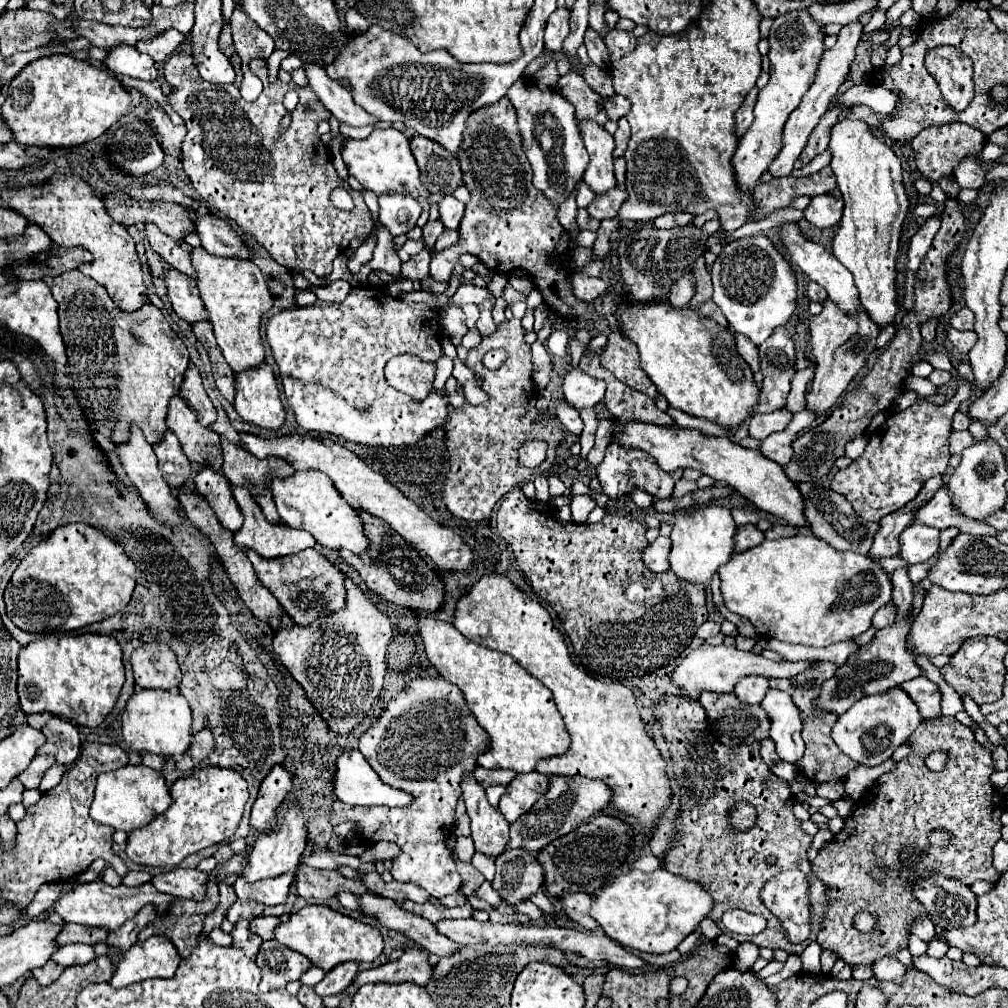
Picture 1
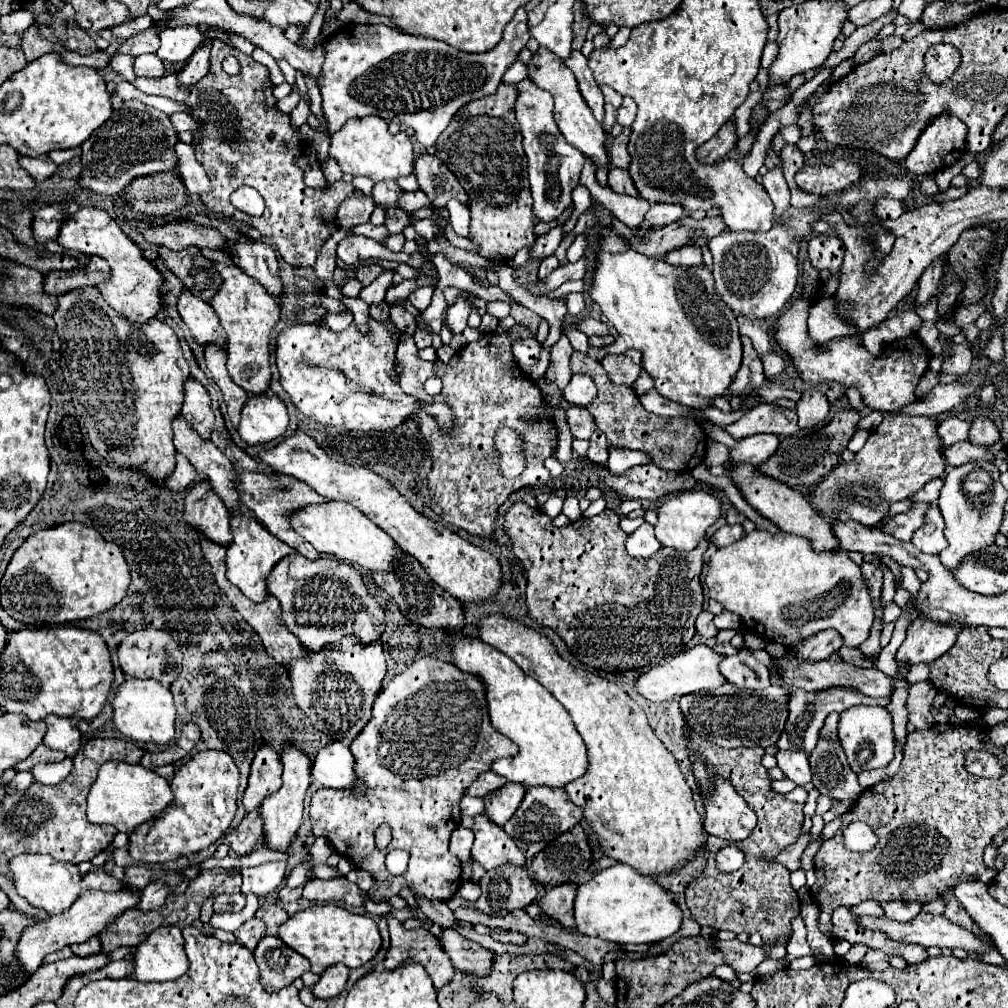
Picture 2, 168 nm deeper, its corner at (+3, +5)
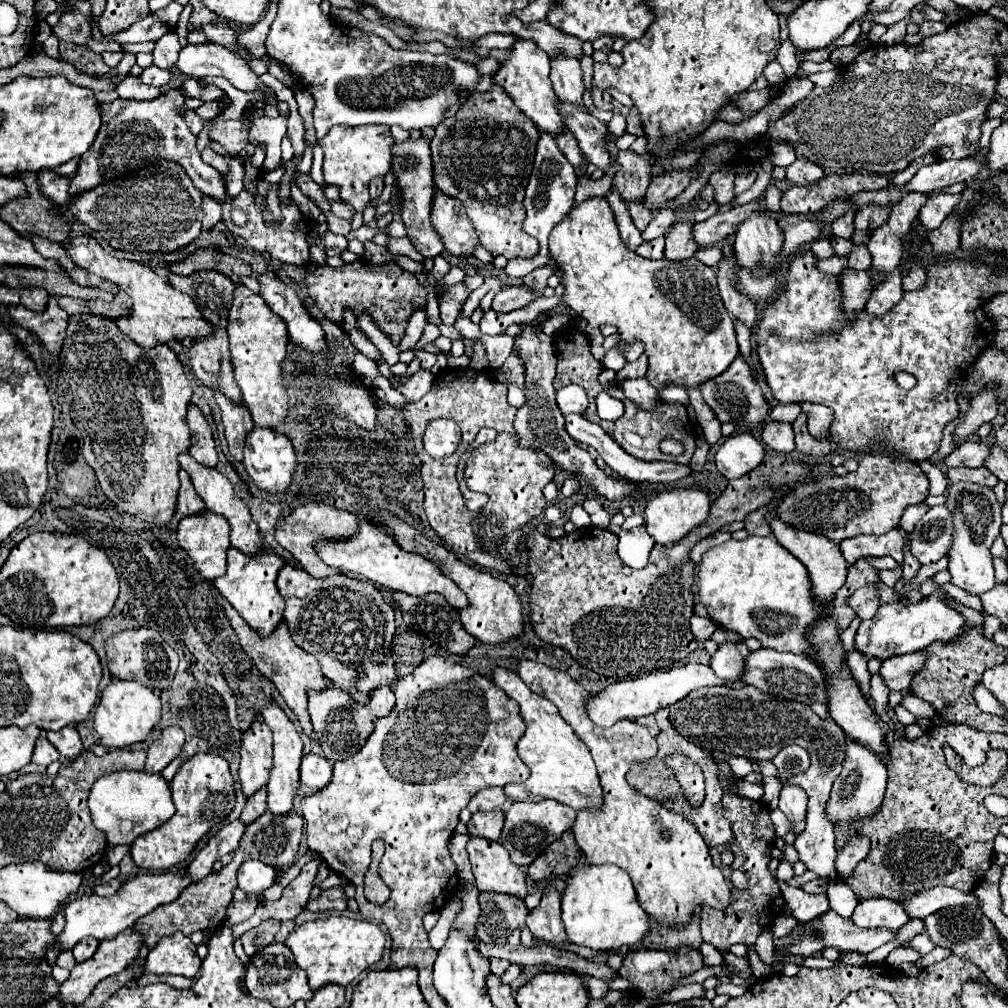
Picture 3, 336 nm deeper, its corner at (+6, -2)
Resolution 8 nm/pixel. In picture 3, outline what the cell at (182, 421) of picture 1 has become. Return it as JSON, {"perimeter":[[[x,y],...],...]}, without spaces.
{"perimeter":[[[181,453],[181,455],[179,455],[179,463],[181,463],[181,469],[185,469],[185,471],[189,473],[191,483],[193,483],[197,495],[199,495],[199,497],[205,501],[205,505],[207,505],[207,511],[211,511],[211,513],[221,513],[221,515],[229,521],[229,525],[231,525],[231,545],[233,545],[235,549],[241,549],[241,553],[245,553],[245,555],[261,553],[261,551],[265,549],[265,545],[263,545],[263,541],[259,539],[259,527],[257,527],[257,523],[251,519],[251,513],[249,513],[247,505],[235,495],[235,491],[233,491],[229,479],[223,477],[217,469],[207,469],[207,467],[203,467],[203,465],[197,463],[189,453]]]}

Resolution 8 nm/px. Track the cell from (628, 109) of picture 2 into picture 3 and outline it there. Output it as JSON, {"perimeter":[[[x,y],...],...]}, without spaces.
{"perimeter":[[[635,107],[631,109],[631,113],[627,117],[627,133],[637,135],[637,137],[643,135],[643,121],[641,121],[641,115],[639,115],[639,111]]]}

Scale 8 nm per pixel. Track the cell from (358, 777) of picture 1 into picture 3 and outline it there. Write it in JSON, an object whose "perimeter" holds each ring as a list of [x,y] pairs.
{"perimeter":[[[303,755],[299,775],[301,783],[311,789],[325,787],[331,781],[331,763],[319,755]]]}

